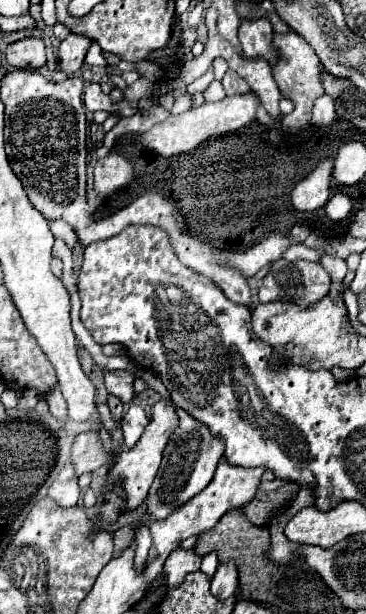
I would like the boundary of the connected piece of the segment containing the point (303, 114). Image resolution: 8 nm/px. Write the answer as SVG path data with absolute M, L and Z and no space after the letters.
M293 31L273 33L273 41L275 41L275 53L279 53L279 61L275 61L275 65L273 65L273 77L279 85L279 89L283 93L289 93L289 99L295 103L295 111L291 111L289 115L283 117L283 129L289 131L289 133L297 133L305 125L309 125L309 115L311 115L313 101L325 93L323 85L321 85L321 79L319 79L321 61L315 55L315 51L311 49L311 45L307 45L307 41L303 41Z

